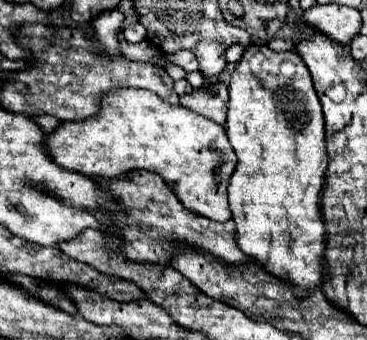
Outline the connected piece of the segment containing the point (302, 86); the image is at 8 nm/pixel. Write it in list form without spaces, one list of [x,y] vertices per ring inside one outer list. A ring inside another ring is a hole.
[[[251,45],[245,53],[243,59],[237,63],[231,81],[229,81],[229,113],[227,113],[227,137],[237,153],[237,167],[233,171],[231,183],[229,183],[229,205],[231,205],[231,213],[233,213],[233,221],[237,225],[237,247],[251,259],[255,259],[267,273],[271,273],[273,277],[291,283],[295,289],[295,295],[299,299],[307,299],[309,293],[317,287],[321,287],[323,283],[323,255],[325,255],[325,243],[327,243],[327,229],[323,223],[323,215],[319,211],[319,195],[325,183],[325,169],[327,169],[327,151],[325,151],[325,119],[323,119],[323,111],[321,111],[321,103],[319,97],[313,89],[313,81],[309,75],[307,65],[303,63],[303,59],[293,53],[293,51],[281,51],[275,53],[269,47],[257,47]]]

